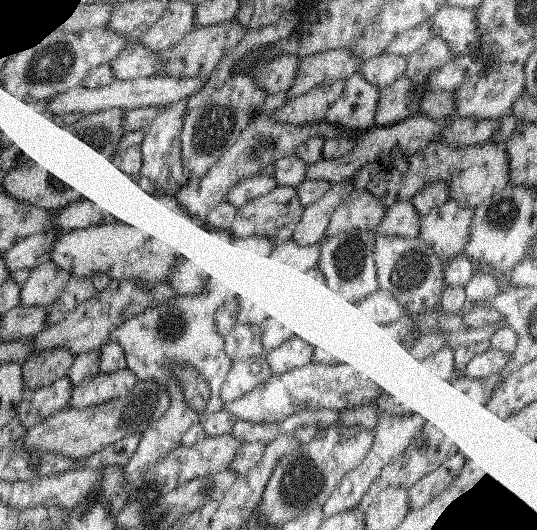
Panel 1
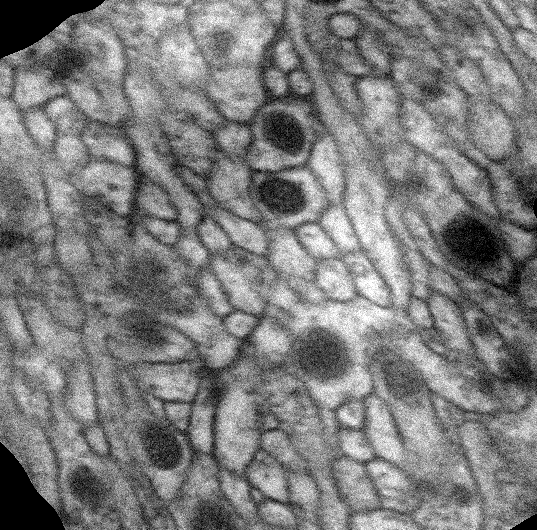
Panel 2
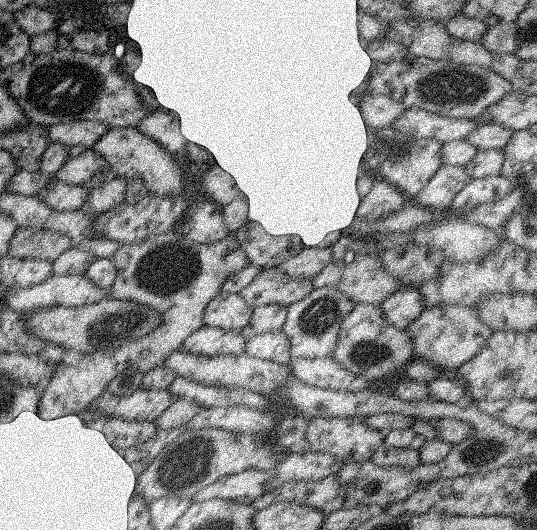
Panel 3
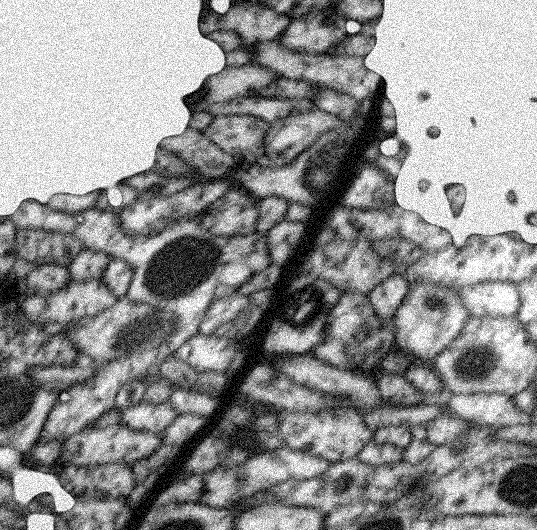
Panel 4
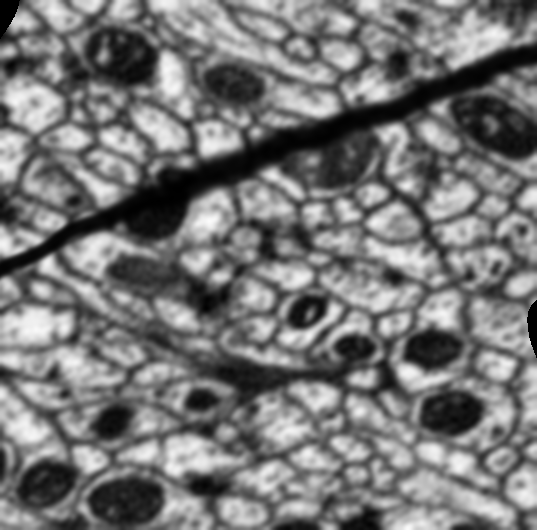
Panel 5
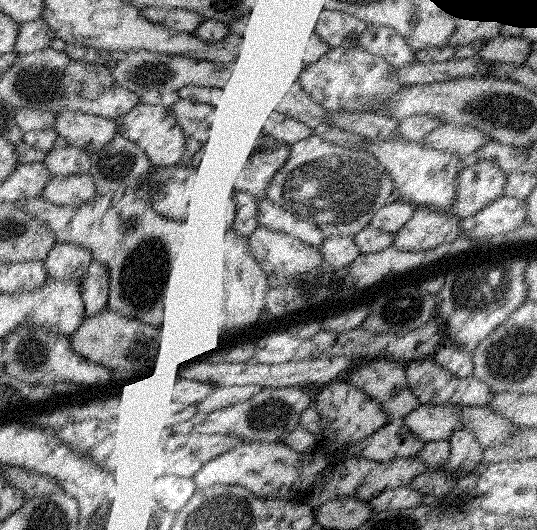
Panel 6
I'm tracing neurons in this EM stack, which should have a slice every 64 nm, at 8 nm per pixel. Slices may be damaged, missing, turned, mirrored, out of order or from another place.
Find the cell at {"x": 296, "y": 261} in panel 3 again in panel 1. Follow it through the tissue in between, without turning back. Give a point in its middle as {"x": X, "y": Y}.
{"x": 311, "y": 232}

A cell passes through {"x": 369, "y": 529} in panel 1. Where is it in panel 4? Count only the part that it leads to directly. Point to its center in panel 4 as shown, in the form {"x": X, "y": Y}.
{"x": 271, "y": 523}

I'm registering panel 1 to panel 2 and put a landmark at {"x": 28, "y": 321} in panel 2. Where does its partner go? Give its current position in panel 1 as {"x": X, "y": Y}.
{"x": 224, "y": 25}

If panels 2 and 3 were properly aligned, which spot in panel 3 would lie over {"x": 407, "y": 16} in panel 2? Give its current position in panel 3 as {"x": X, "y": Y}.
{"x": 416, "y": 500}

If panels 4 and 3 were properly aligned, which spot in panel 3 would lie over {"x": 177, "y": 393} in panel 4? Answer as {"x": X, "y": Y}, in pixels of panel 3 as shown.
{"x": 180, "y": 380}

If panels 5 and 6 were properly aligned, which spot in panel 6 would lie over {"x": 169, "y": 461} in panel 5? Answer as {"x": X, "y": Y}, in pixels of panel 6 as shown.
{"x": 251, "y": 476}

